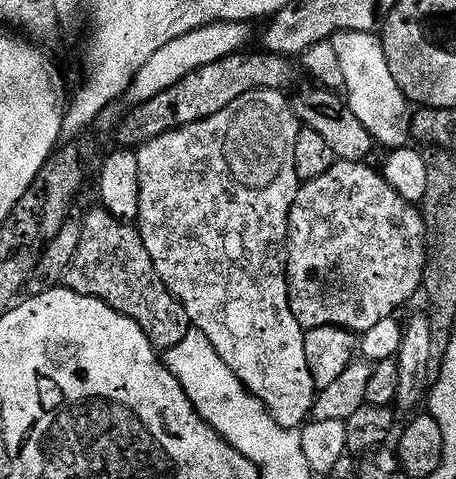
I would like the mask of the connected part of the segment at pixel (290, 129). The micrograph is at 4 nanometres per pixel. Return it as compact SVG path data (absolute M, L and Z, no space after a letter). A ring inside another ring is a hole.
M250 90L245 96L233 100L229 108L217 112L211 118L201 120L197 124L189 124L177 128L173 132L165 132L145 145L138 147L137 168L139 169L139 217L137 229L145 248L149 248L149 256L157 268L157 276L165 284L165 288L185 308L192 327L199 330L213 344L217 356L225 360L225 364L235 373L237 380L243 382L247 389L271 413L273 420L286 430L302 427L312 417L317 391L315 381L309 372L309 360L305 360L304 328L297 324L291 311L287 295L287 260L284 257L287 249L287 225L295 197L300 188L297 168L293 160L293 152L297 152L297 136L301 123L291 110L288 95L281 90Z

